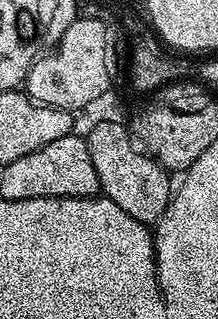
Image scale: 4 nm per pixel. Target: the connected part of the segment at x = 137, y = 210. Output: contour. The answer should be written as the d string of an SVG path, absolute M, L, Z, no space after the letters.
M120 121L100 123L94 131L90 131L86 140L90 151L90 163L94 163L94 171L98 175L100 193L122 207L122 210L126 211L131 218L149 226L152 221L152 218L150 219L150 215L152 216L152 160L148 153L141 151L129 126Z

